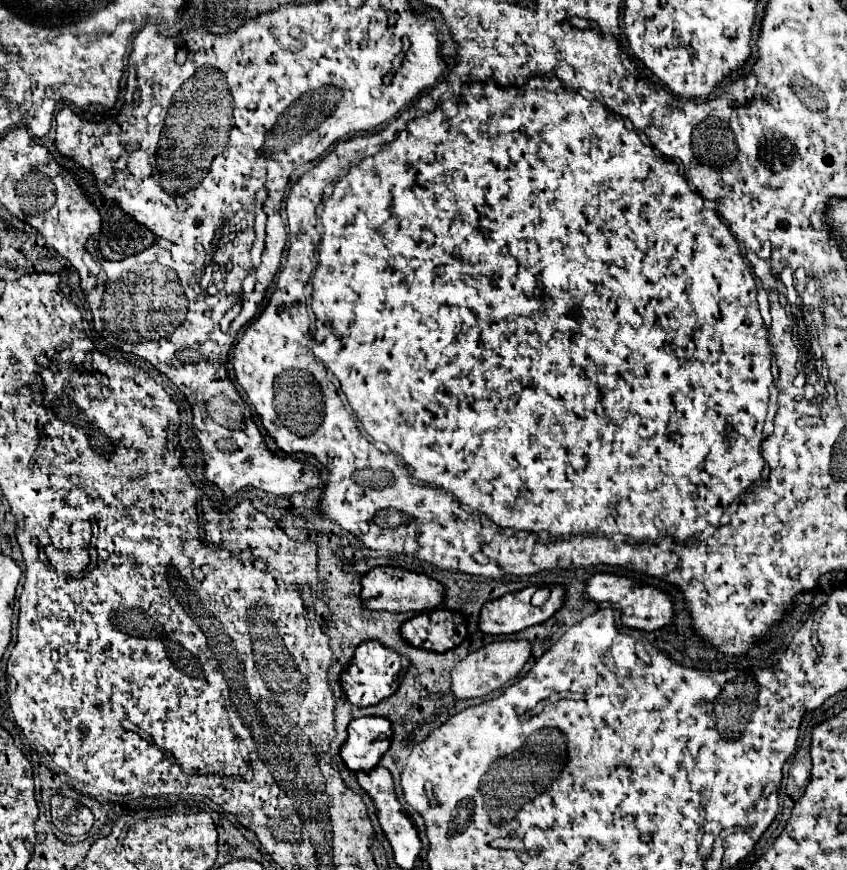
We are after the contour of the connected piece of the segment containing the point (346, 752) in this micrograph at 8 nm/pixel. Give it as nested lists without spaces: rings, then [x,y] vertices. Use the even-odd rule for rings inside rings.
[[[385,716],[355,718],[347,730],[349,738],[341,746],[341,758],[353,772],[377,766],[393,740],[393,726]]]

